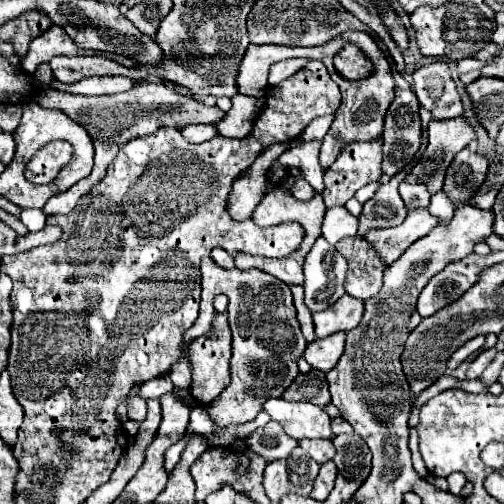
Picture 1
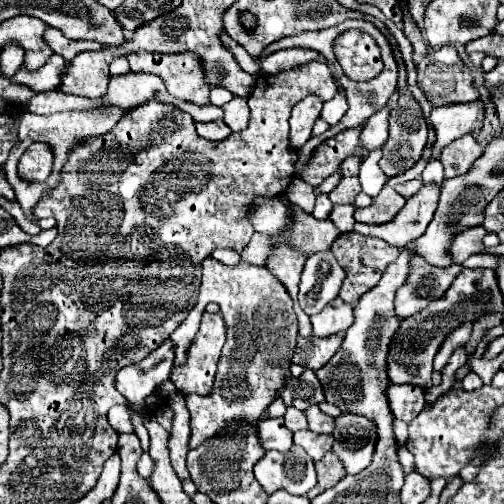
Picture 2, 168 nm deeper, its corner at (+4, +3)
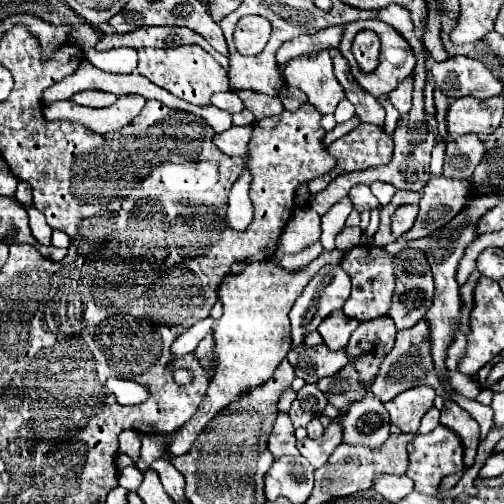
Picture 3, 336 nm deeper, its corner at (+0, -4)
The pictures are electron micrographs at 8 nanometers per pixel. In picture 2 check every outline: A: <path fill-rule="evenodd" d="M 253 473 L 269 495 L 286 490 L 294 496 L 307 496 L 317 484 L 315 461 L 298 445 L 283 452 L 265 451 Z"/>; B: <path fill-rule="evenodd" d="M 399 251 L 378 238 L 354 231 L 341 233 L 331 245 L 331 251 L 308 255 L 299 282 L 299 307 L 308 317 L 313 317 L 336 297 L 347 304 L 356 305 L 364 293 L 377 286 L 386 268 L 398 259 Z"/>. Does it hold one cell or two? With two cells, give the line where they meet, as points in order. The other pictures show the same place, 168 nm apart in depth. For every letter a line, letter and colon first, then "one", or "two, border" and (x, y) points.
A: one
B: two, border (331, 251), (345, 273), (338, 292), (339, 296)

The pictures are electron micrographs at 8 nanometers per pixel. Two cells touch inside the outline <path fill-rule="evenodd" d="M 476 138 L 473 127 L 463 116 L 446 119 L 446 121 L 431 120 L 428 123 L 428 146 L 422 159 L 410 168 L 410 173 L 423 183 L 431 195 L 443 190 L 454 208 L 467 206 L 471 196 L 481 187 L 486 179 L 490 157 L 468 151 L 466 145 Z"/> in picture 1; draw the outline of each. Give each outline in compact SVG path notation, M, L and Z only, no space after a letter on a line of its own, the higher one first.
M463 116L446 121L431 120L428 123L428 146L422 159L410 168L410 173L434 195L443 190L446 170L454 156L475 138L473 127Z
M467 148L459 151L446 170L443 192L454 208L467 206L471 196L486 179L490 157L471 153Z

